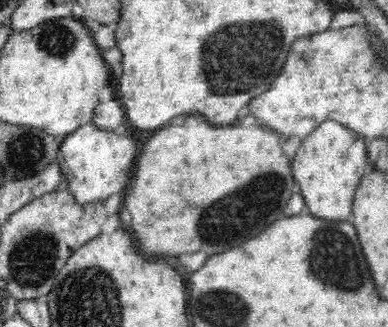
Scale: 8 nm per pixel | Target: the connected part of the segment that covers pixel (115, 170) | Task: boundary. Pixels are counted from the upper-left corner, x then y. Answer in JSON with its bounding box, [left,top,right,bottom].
[59,100,141,204]

